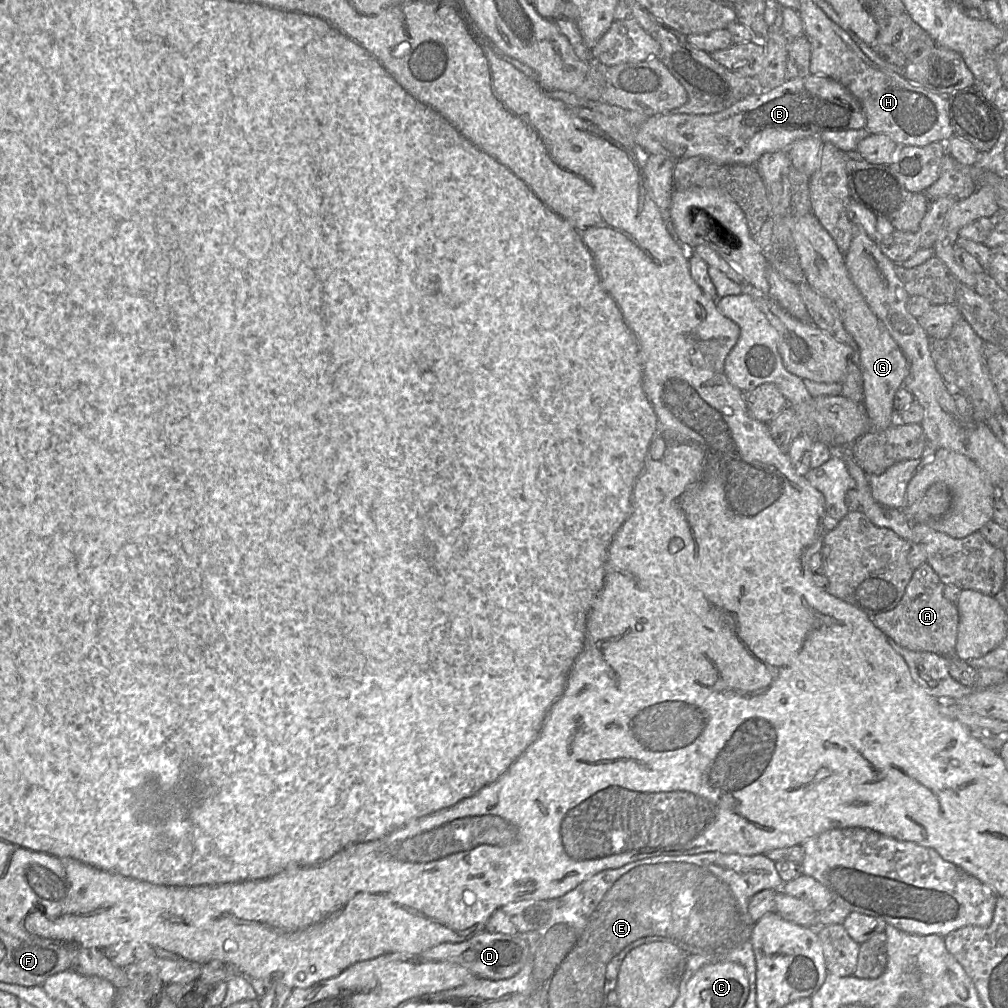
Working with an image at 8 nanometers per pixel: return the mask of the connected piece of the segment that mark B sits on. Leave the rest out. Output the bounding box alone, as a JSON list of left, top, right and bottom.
[636,74,865,166]

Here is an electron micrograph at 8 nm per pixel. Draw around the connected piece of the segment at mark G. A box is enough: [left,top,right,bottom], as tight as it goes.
[791,213,909,431]

